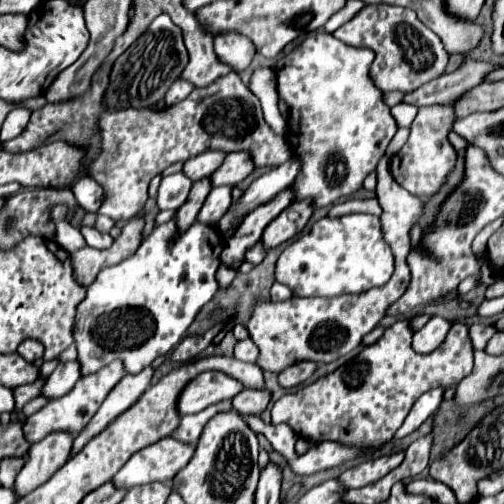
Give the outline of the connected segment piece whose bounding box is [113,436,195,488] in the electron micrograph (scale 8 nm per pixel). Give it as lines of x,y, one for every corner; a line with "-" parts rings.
165,436
159,442
135,452
113,478
117,486
133,488
149,482
169,482
191,460
193,444

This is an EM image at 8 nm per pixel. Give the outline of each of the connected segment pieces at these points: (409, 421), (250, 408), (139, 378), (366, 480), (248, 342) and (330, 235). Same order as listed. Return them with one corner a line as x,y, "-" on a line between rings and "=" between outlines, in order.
435,388
435,390
425,392
425,394
413,404
409,416
405,418
403,426
397,430
397,434
395,434
393,440
405,438
405,436
411,434
413,430
417,430
417,428
439,408
439,404
441,404
441,400
443,400
443,392
445,392
445,390
441,390
441,388
=
245,388
241,394
237,394
237,398
233,398
233,408
247,416
247,414
261,414
267,404
271,400
271,392
265,388
265,390
249,390
=
147,366
145,370
137,372
137,374
125,374
123,380
109,392
109,396
105,398
103,406
97,410
97,414
91,418
89,426
85,426
85,430
75,438
73,448
71,448
71,456
79,454
83,450
83,446
95,438
101,430
105,430
105,426
117,418
121,412
125,412
149,386
151,386
151,378
153,378
155,368
=
397,452
397,454
389,454
389,456
381,456
381,458
371,458
371,460
363,460
359,464
355,464
353,468
345,470
337,480
341,480
343,488
359,488
359,486
367,486
377,482
381,476
389,474
389,470
397,468
403,462
405,454
=
245,338
241,342
237,342
235,346
235,358
243,360
243,362
255,362
259,356
259,348
255,346
255,342
251,338
=
345,214
339,218
321,218
313,224
313,228
291,242
277,260
275,278
289,286
295,296
339,296
339,294
359,294
375,286
383,286
389,282
393,274
393,254
389,244
383,238
381,220
371,214

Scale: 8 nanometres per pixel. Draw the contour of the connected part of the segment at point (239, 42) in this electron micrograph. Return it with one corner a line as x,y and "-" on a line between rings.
215,34
215,54
235,72
241,72
251,64
255,56
255,46
243,34

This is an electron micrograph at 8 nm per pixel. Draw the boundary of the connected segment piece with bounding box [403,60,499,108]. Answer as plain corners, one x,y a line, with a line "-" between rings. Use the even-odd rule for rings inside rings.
465,60
455,72
443,74
417,90
405,94
403,102
413,104
417,108
421,106
431,106
431,104
447,104
469,92
473,86
479,86
479,82
485,80
489,72
493,72
495,66
493,62
487,60

